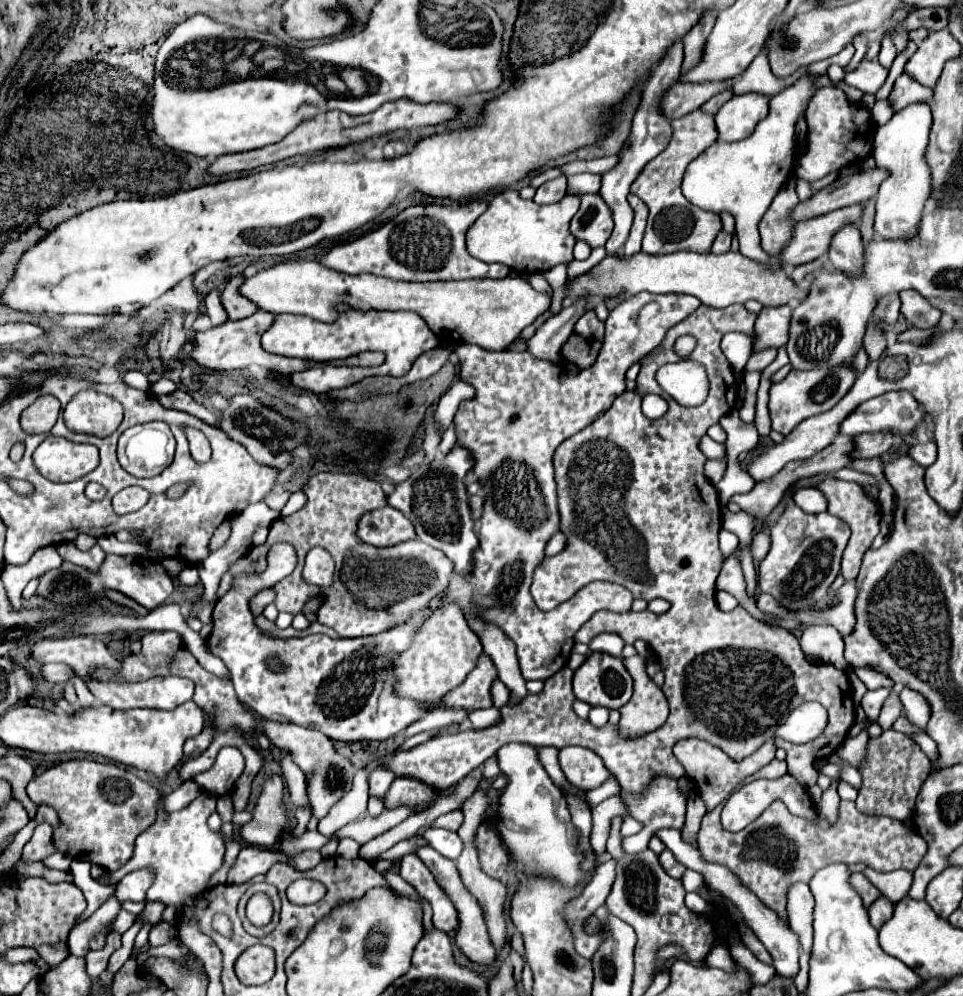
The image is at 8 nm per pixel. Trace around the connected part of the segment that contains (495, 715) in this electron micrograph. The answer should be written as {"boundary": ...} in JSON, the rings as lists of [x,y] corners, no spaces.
{"boundary":[[[489,707],[489,709],[477,709],[469,713],[469,723],[471,729],[489,729],[495,723],[501,721],[501,711],[497,707]]]}

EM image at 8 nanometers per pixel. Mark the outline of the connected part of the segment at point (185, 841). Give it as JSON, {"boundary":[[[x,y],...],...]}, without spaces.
{"boundary":[[[203,793],[185,809],[167,815],[165,795],[161,795],[157,801],[155,821],[135,839],[133,857],[117,871],[109,871],[107,883],[115,885],[127,873],[149,869],[153,873],[153,885],[147,891],[147,901],[159,901],[179,907],[183,897],[199,895],[207,887],[207,879],[219,869],[219,863],[223,863],[223,837],[219,833],[211,833],[207,827],[207,817],[213,811],[215,795]]]}

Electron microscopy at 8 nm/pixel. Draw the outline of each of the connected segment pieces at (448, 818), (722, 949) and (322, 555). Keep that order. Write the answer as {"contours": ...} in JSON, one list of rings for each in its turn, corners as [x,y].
{"contours":[[[[451,811],[451,813],[435,819],[435,823],[431,827],[443,827],[443,829],[449,829],[449,831],[457,831],[461,823],[463,823],[463,813],[461,811]]],[[[714,944],[706,958],[706,964],[710,967],[720,968],[727,972],[734,970],[734,961],[725,945]]],[[[313,547],[307,553],[305,567],[303,567],[305,583],[315,585],[319,589],[327,589],[327,587],[331,587],[333,571],[335,571],[335,561],[323,547]]]]}

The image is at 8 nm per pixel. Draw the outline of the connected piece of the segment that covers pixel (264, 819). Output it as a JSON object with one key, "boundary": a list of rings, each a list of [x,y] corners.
{"boundary":[[[271,775],[263,781],[261,793],[251,811],[253,819],[241,827],[241,839],[249,845],[273,849],[289,825],[289,813],[283,809],[285,779]]]}

